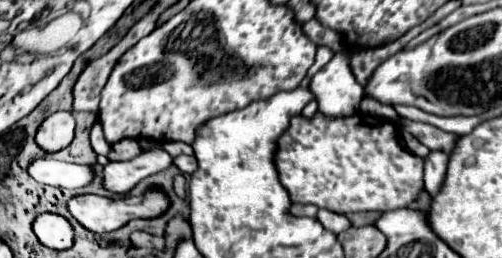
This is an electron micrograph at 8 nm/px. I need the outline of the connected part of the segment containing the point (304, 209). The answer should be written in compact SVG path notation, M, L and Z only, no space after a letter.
M291 205L289 213L295 215L295 217L315 217L317 207L315 205Z

